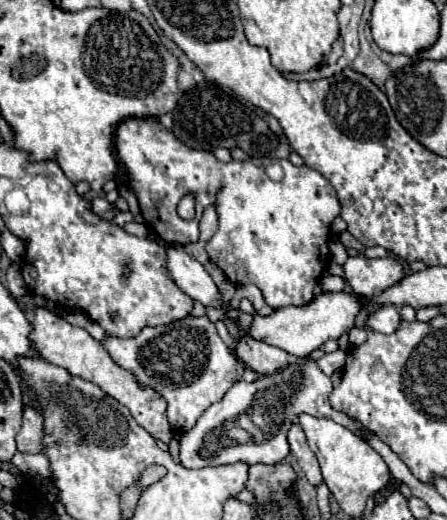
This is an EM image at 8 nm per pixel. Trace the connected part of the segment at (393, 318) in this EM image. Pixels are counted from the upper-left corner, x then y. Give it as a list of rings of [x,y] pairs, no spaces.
[[[382,305],[382,307],[378,307],[378,311],[374,311],[368,317],[368,327],[374,331],[380,331],[380,333],[394,333],[398,329],[400,321],[402,321],[402,317],[400,317],[398,307]]]

